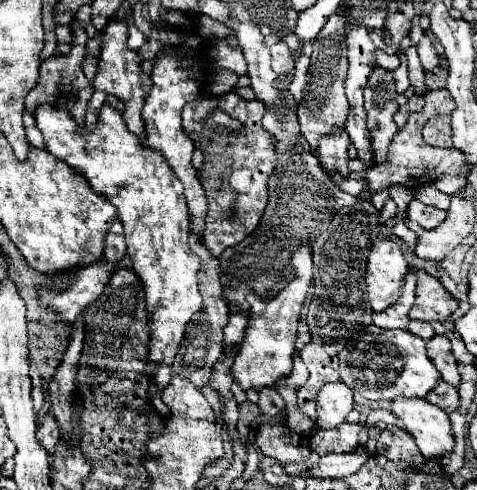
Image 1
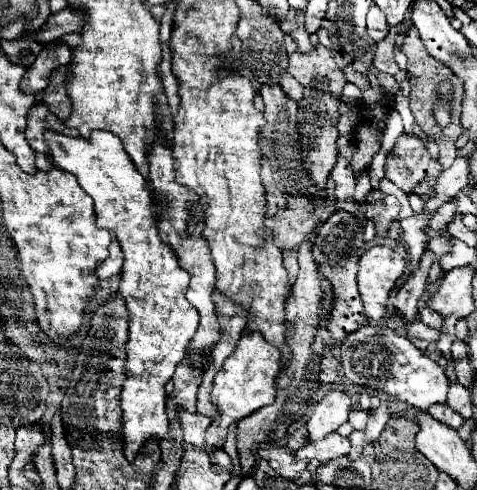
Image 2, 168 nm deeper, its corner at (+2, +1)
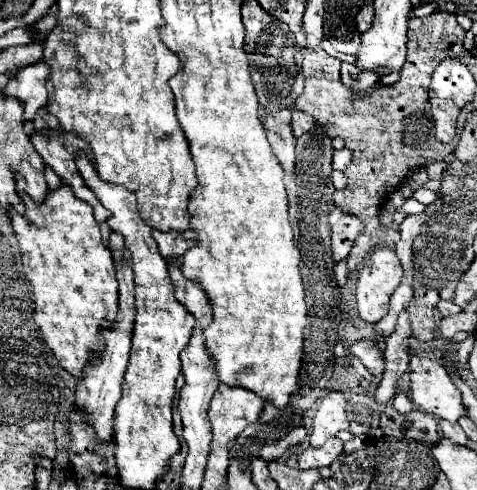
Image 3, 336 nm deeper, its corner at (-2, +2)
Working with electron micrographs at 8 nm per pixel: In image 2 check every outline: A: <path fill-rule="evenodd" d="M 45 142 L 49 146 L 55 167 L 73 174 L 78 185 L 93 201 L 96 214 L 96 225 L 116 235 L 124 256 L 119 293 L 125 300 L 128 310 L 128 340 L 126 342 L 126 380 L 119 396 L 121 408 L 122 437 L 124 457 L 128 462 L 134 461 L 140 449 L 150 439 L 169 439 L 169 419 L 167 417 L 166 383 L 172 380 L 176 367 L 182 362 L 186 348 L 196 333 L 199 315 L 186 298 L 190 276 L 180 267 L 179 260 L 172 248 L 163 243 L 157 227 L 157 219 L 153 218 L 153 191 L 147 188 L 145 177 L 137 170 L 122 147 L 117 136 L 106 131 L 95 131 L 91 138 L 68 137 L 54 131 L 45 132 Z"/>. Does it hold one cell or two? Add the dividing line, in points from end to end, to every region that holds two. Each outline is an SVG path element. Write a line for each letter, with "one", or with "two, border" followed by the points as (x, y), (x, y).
A: one

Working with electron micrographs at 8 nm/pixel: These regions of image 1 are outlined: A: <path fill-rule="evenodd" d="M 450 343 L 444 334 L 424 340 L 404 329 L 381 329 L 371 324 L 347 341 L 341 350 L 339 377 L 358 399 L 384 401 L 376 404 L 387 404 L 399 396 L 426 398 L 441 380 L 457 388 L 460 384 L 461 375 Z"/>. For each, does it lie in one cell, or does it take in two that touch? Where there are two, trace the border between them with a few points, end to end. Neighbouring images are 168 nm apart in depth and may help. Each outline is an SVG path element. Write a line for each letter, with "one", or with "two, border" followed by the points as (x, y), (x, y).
A: two, border (426, 340), (427, 357), (437, 368), (441, 379)

